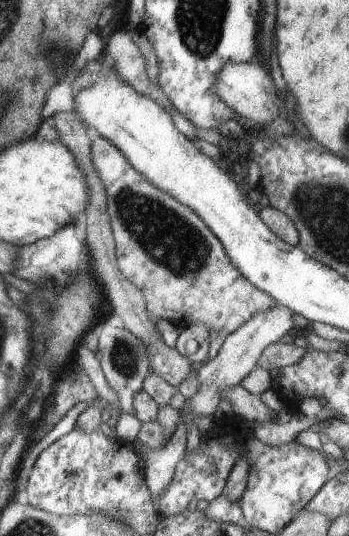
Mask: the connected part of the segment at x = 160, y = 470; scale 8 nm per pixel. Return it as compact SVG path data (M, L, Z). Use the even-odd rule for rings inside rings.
M177 430L170 437L171 443L164 450L147 448L138 440L133 443L142 459L144 480L155 506L160 495L172 482L178 462L187 453L187 435L183 430Z

